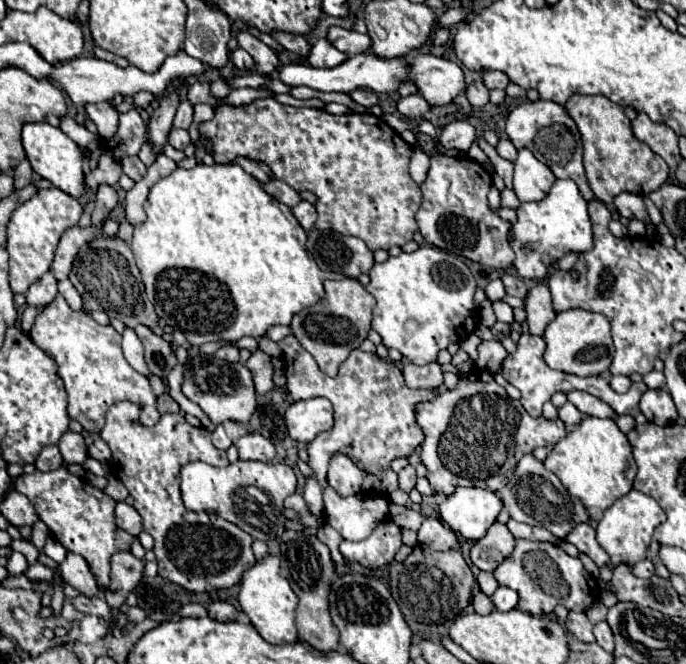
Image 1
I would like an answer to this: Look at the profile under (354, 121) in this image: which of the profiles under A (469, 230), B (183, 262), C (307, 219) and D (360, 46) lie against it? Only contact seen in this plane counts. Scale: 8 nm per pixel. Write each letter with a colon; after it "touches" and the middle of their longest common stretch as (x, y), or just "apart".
A: touches (418, 208)
B: touches (223, 163)
C: touches (316, 215)
D: apart

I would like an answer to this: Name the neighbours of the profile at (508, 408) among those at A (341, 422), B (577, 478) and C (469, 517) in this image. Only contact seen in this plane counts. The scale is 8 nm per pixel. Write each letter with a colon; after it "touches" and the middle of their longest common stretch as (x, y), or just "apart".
A: touches (416, 420)
B: touches (560, 439)
C: touches (472, 486)

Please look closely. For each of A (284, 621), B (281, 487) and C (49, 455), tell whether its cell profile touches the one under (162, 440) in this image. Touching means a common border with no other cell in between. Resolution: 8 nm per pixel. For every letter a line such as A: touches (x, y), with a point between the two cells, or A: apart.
A: touches (245, 569)
B: touches (208, 511)
C: apart

